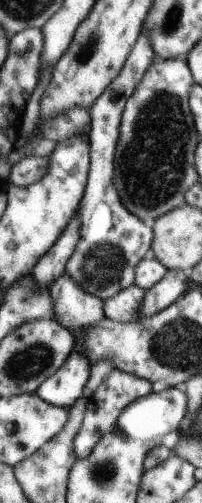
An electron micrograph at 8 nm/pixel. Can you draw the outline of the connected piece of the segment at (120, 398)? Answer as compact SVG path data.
M116 369L88 399L81 429L73 440L73 453L75 457L78 460L87 459L99 443L99 440L114 428L115 421L118 420L120 413L130 403L136 402L139 398L144 398L151 392L153 392L152 382Z

